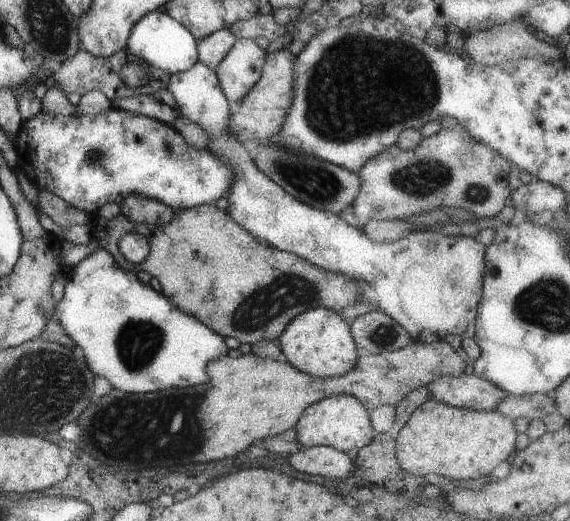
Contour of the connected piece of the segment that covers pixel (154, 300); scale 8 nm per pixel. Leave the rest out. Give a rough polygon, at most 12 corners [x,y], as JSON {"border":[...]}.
{"border":[[103,248],[54,307],[127,393],[205,381],[221,336]]}

